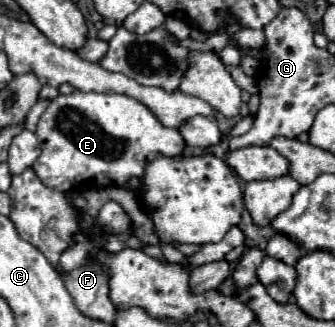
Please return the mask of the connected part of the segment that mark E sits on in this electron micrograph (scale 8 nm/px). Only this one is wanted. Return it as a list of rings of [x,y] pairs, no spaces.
[[[81,90],[51,100],[35,134],[41,144],[41,156],[35,160],[33,170],[45,186],[59,192],[103,186],[125,188],[131,176],[143,176],[143,168],[157,154],[177,156],[185,146],[179,130],[165,128],[139,100],[125,94]]]

